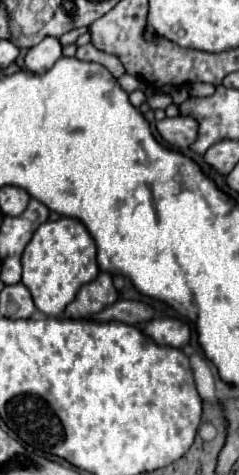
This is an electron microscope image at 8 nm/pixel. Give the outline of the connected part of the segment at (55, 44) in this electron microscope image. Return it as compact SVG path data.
M46 36L42 42L38 42L36 46L32 46L26 52L24 64L26 64L26 70L30 70L34 74L44 74L54 66L54 62L58 58L62 58L60 40L54 36Z

